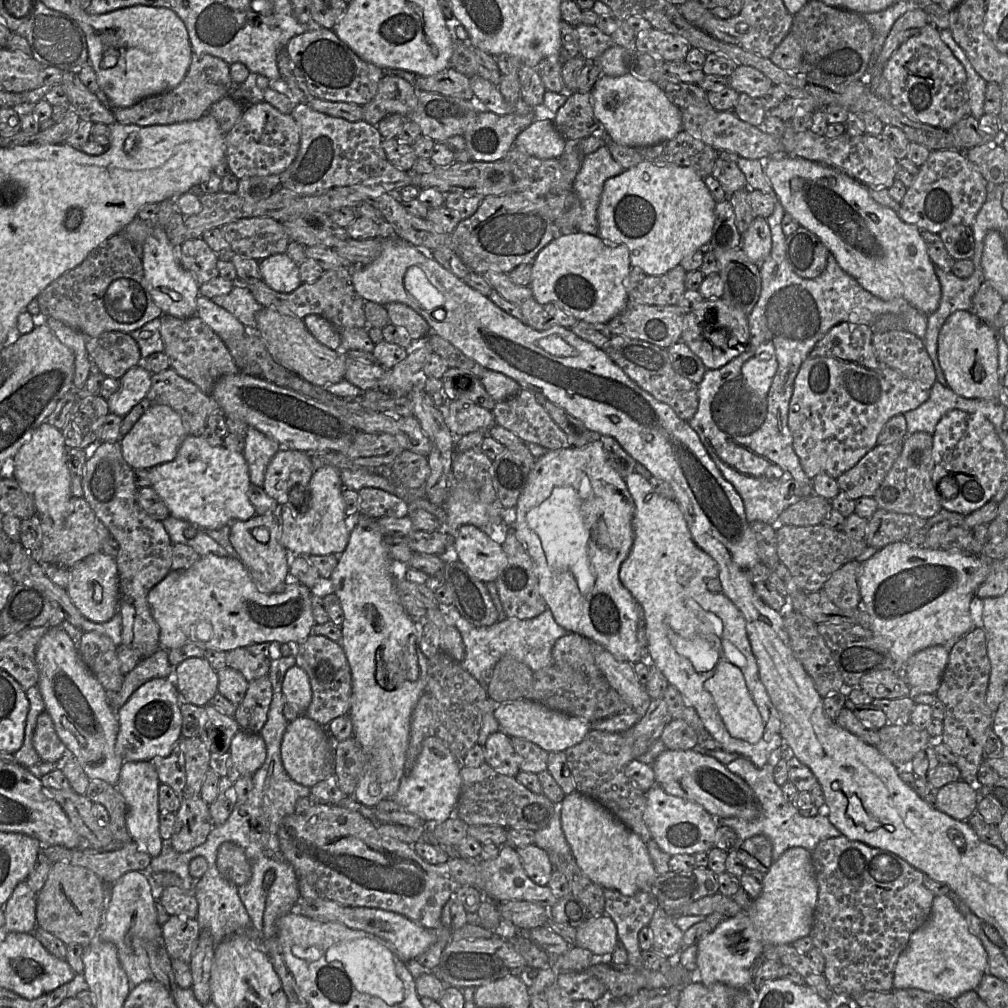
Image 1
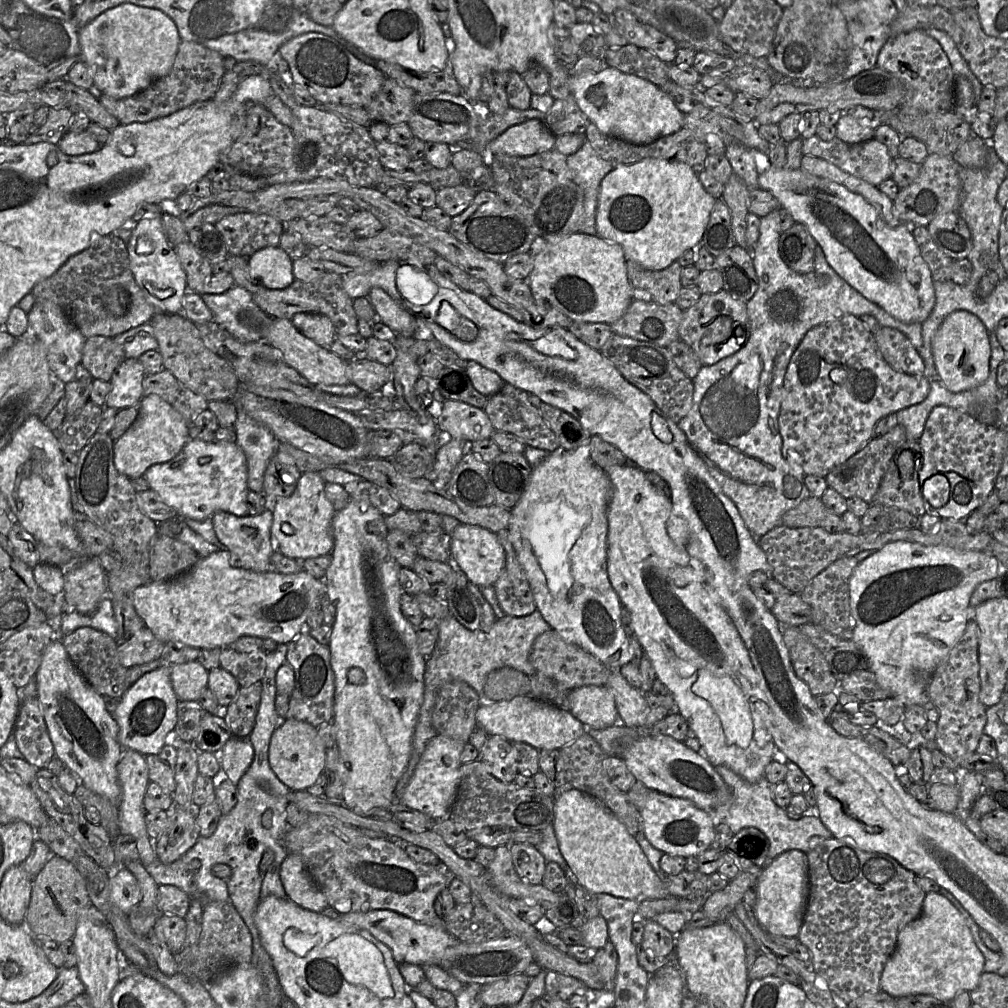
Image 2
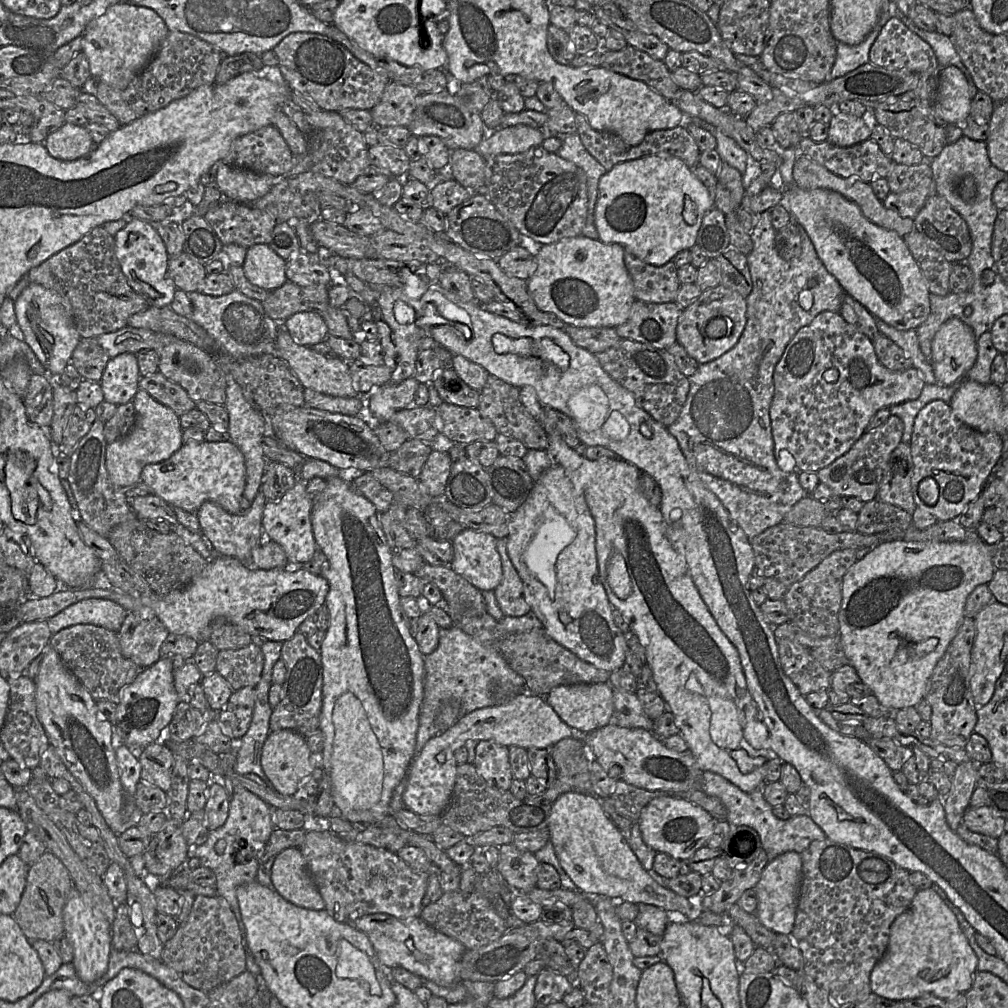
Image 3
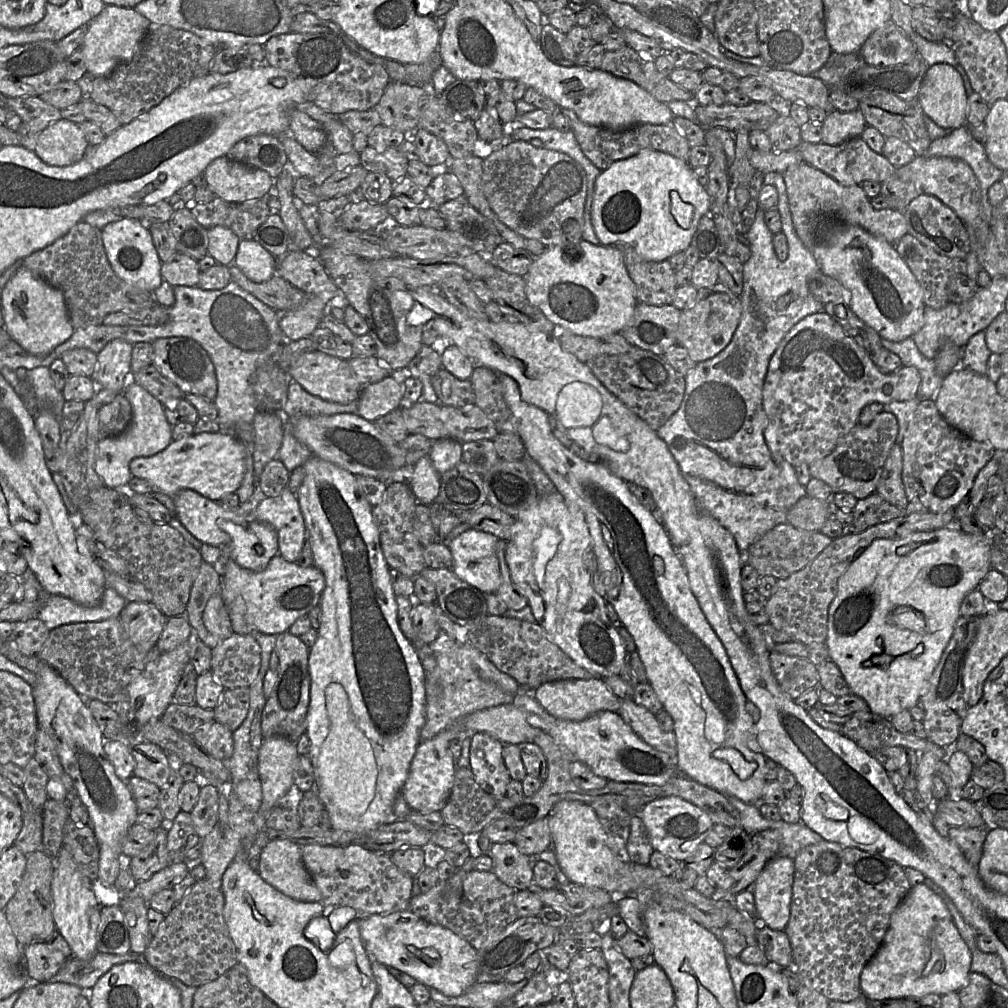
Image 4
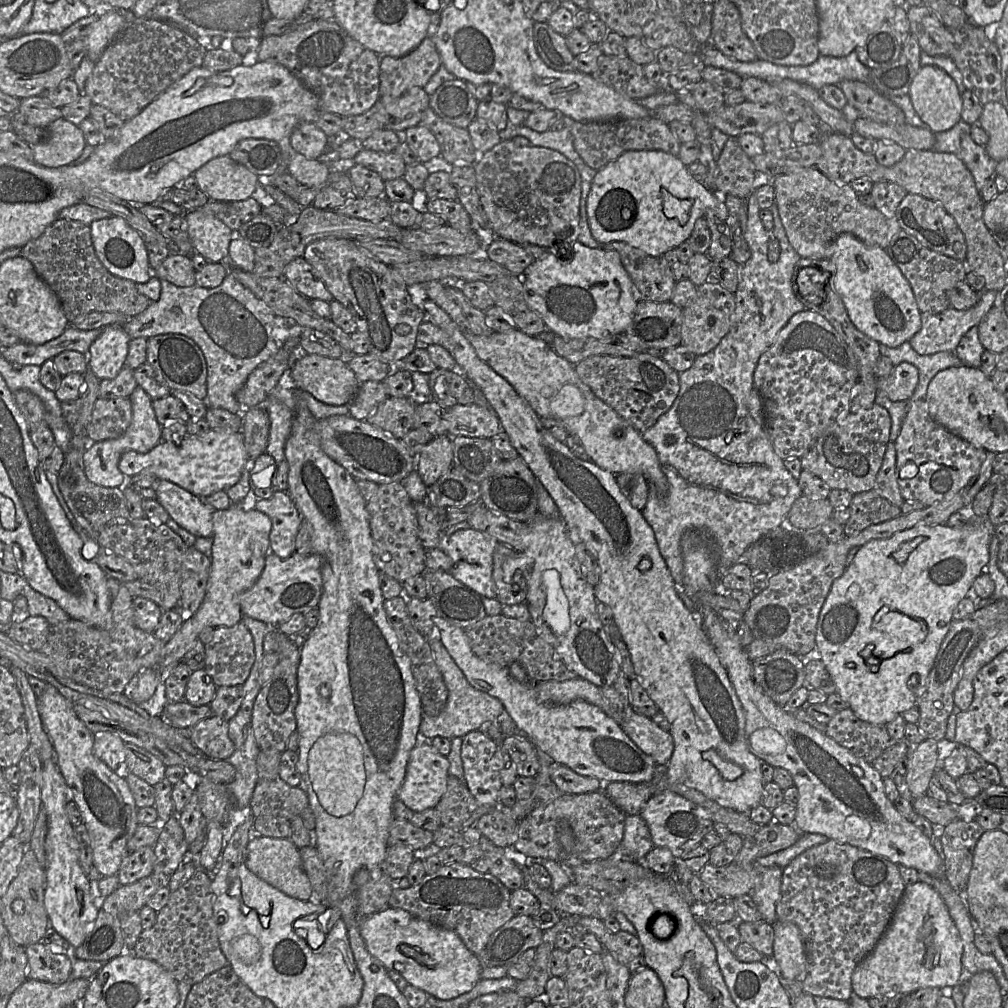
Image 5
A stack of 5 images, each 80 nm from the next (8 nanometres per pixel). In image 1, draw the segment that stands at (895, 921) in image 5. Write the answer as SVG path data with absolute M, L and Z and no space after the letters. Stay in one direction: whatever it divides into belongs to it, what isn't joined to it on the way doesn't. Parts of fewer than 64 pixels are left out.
M947 895L935 896L928 920L909 938L894 969L893 988L916 988L956 999L963 993L976 990L987 973L988 956L981 941L971 932L965 916Z

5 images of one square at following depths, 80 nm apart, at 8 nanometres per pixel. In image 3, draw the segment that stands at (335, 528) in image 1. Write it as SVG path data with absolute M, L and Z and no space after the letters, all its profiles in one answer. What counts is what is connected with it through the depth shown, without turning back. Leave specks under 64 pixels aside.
M299 478L278 501L267 501L264 506L262 527L265 537L281 546L288 563L292 566L299 566L310 561L318 551L311 524L313 504L314 497L307 492L306 481Z

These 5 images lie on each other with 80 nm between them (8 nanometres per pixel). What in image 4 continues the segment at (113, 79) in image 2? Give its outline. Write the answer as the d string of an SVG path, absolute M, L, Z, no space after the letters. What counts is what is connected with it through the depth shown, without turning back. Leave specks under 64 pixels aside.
M107 5L87 24L89 26L81 45L81 51L87 71L98 77L110 74L119 64L134 57L151 22L134 8Z

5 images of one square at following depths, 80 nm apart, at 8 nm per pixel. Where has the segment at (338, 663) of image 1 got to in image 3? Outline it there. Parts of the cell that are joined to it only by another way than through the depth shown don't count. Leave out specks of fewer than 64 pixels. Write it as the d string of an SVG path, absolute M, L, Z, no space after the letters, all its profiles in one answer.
M297 632L282 643L281 658L286 667L285 681L281 685L280 701L272 710L270 732L283 729L300 735L312 735L319 730L322 708L323 669L319 650L311 647L306 635Z

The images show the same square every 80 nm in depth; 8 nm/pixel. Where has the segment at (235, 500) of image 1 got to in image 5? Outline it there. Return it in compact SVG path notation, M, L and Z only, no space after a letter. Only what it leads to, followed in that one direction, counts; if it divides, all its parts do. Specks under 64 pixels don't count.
M209 429L197 435L188 435L179 444L159 442L147 453L125 452L119 460L119 470L132 477L142 470L150 470L157 479L171 481L199 497L225 491L235 485L247 468L248 453L242 432Z

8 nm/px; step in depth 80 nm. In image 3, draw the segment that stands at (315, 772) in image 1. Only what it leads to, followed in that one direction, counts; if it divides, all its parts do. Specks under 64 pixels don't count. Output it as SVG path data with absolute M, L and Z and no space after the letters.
M289 729L269 733L262 748L261 766L273 788L283 795L294 795L304 787L314 769L320 767L305 737Z

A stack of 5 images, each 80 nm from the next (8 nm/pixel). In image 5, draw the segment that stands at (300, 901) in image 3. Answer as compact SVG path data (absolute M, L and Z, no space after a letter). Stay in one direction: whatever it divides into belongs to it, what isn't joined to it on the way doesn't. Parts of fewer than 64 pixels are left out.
M253 838L247 845L246 865L256 876L289 897L307 901L312 896L313 889L302 866L300 849L288 838Z

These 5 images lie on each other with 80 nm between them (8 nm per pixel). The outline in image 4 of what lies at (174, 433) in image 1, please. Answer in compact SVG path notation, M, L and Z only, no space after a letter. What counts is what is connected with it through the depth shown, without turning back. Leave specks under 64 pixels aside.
M129 382L123 392L132 408L132 420L124 433L97 443L95 471L104 486L116 488L127 485L133 477L130 462L137 457L149 457L163 451L172 441L172 425L167 421L163 404L135 382Z

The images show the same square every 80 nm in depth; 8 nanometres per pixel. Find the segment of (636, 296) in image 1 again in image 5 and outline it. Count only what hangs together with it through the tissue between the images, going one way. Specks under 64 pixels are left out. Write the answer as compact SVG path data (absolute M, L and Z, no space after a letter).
M609 242L601 247L619 253L640 301L670 301L676 281L672 268L662 256L650 256L625 242Z

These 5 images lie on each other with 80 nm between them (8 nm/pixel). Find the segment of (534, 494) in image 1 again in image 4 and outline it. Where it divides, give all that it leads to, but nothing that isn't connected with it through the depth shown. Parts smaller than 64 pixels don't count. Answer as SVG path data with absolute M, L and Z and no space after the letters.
M555 490L548 495L540 496L530 508L519 513L515 517L515 521L515 532L507 542L506 561L509 566L513 581L523 589L528 598L528 604L532 609L536 622L542 626L550 640L558 645L579 666L604 679L611 675L619 675L621 668L625 664L625 643L617 628L612 625L607 616L604 598L600 596L593 587L592 576L596 570L593 569L591 572L589 572L583 563L583 554L587 550L592 549L592 538L584 513L575 504L567 503L564 497Z

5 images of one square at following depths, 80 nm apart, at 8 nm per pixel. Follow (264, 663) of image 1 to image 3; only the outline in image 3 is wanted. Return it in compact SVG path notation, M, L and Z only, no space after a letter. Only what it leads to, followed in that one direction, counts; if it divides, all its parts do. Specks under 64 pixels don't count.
M255 643L239 648L219 650L215 671L229 683L233 691L252 686L261 678L264 656Z

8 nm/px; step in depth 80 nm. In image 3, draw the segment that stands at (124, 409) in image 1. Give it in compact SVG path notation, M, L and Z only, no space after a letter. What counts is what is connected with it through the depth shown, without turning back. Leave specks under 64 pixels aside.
M121 353L110 358L99 381L104 400L115 405L132 402L140 389L140 377L135 354Z

